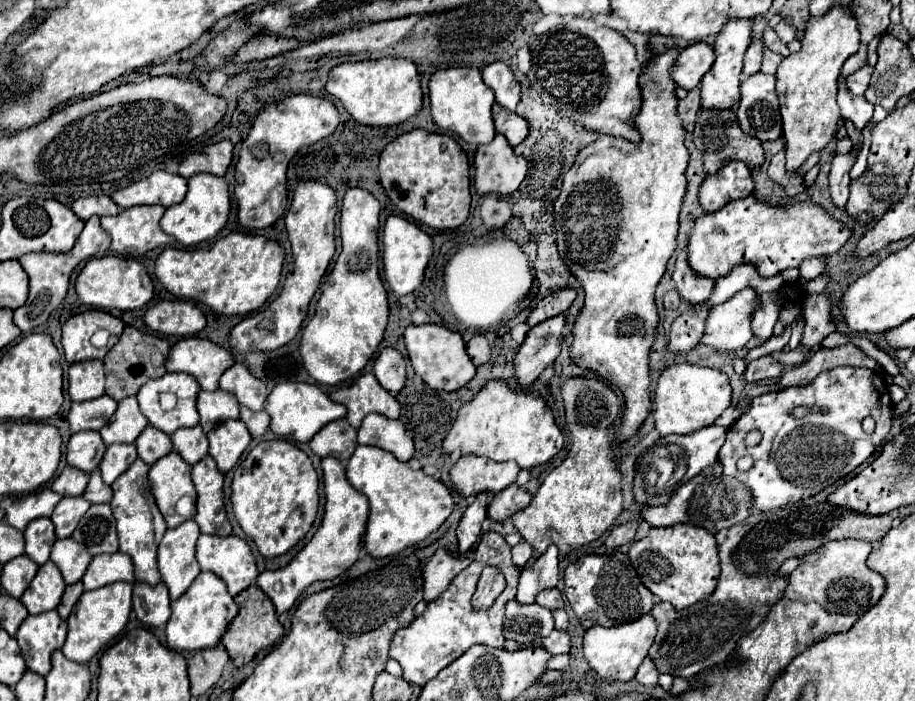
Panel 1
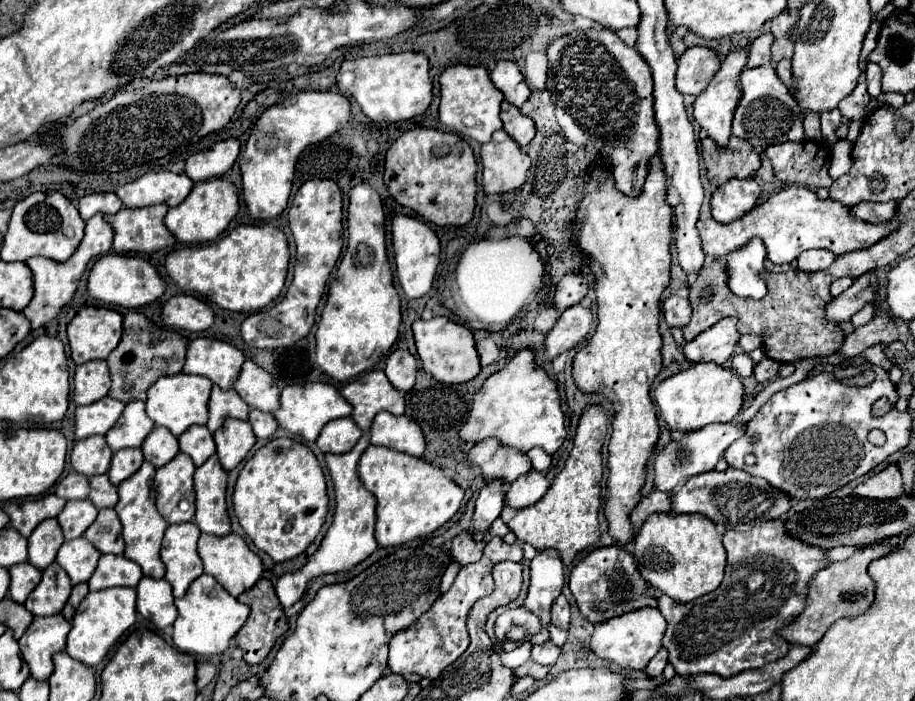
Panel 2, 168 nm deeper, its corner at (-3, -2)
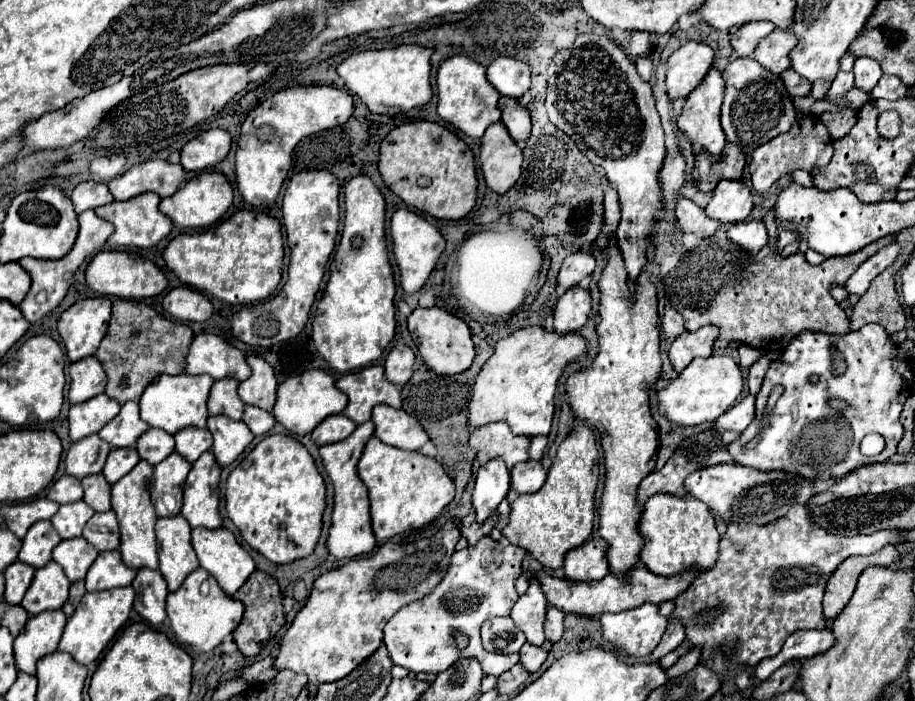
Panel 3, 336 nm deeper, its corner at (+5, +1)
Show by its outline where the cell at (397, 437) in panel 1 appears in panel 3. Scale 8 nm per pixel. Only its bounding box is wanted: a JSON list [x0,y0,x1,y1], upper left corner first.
[372,406,428,450]

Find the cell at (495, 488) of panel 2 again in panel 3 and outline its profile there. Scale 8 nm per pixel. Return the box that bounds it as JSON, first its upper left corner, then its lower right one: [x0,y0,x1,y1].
[472,458,510,522]

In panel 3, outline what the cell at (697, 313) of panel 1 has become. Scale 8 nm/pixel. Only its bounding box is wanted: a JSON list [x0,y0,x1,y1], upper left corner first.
[662,228,892,352]

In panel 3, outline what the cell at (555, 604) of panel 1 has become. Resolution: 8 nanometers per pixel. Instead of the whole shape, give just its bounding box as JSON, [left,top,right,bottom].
[544,606,564,642]

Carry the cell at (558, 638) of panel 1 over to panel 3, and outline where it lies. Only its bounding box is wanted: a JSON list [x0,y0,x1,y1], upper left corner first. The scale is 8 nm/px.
[520,644,546,672]

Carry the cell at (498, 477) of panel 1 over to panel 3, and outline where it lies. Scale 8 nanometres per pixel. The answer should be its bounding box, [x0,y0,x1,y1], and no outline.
[470,422,528,468]

